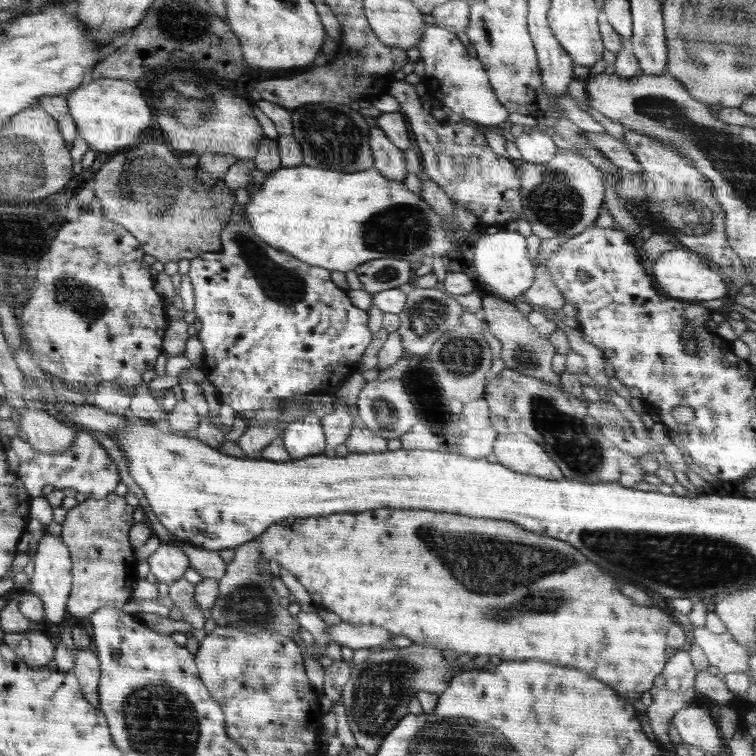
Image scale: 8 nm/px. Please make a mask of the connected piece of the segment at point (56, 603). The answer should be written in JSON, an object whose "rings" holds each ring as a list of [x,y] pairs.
{"rings":[[[46,533],[38,543],[38,552],[34,554],[34,566],[30,571],[29,591],[36,593],[44,603],[44,618],[50,624],[60,624],[67,611],[67,600],[71,593],[73,581],[71,571],[71,559],[68,548],[64,546],[62,539],[51,533]]]}

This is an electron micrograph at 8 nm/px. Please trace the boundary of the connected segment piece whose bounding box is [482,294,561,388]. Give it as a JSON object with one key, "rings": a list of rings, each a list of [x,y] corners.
{"rings":[[[490,294],[482,299],[482,308],[484,309],[484,320],[490,325],[492,336],[502,343],[502,350],[498,358],[504,362],[505,368],[542,379],[560,388],[561,377],[551,369],[552,357],[557,353],[554,346],[550,344],[548,338],[538,335],[538,332],[530,326],[527,317],[517,310],[513,302],[504,301]]]}

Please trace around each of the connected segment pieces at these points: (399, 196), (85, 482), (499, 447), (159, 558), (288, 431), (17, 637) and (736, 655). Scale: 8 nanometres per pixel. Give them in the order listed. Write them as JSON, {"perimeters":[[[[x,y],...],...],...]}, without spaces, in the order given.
{"perimeters":[[[[304,164],[288,168],[281,166],[267,173],[262,184],[251,187],[250,201],[243,210],[243,217],[250,223],[254,234],[266,244],[330,272],[346,274],[379,258],[399,258],[412,266],[420,266],[432,262],[434,255],[441,256],[445,261],[458,255],[457,237],[449,226],[441,222],[430,205],[407,189],[403,182],[384,178],[374,166],[356,174],[342,174],[337,170]]],[[[79,430],[72,446],[64,452],[46,454],[37,451],[36,458],[30,462],[22,462],[16,474],[22,479],[31,497],[40,497],[43,494],[44,486],[51,484],[59,490],[74,488],[77,492],[85,494],[87,498],[101,499],[114,493],[121,479],[117,464],[87,430]]],[[[499,434],[493,444],[496,460],[522,474],[545,479],[562,479],[562,471],[549,454],[527,434]]],[[[170,543],[160,544],[158,550],[147,561],[150,572],[156,576],[156,580],[168,586],[184,577],[184,572],[189,567],[186,554],[182,553],[180,547]]],[[[313,414],[288,419],[282,440],[292,460],[322,455],[326,448],[321,419]]],[[[40,630],[4,633],[3,641],[13,647],[29,667],[46,667],[53,660],[55,646]]],[[[708,626],[693,629],[694,642],[704,651],[709,664],[716,666],[720,675],[734,672],[750,673],[749,652],[738,644],[727,631],[715,631]]]]}

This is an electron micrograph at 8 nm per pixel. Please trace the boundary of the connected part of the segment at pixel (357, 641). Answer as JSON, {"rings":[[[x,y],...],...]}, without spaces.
{"rings":[[[342,621],[338,625],[327,628],[329,637],[341,646],[348,646],[353,650],[359,648],[379,649],[381,644],[391,640],[391,632],[374,626],[354,626]]]}

